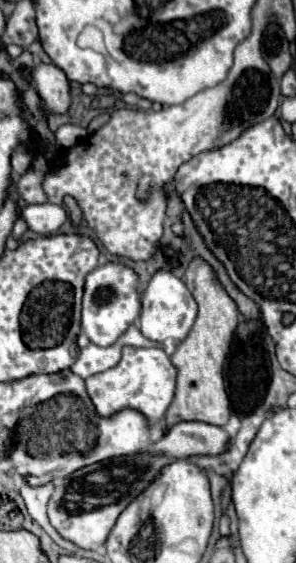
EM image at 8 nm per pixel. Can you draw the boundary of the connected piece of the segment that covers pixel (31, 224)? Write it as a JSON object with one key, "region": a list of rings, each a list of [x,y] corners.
{"region":[[[39,203],[39,205],[23,205],[21,219],[27,227],[37,235],[53,235],[67,219],[67,211],[63,205]]]}

